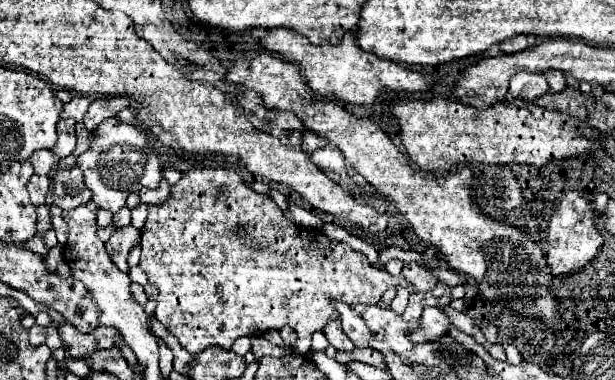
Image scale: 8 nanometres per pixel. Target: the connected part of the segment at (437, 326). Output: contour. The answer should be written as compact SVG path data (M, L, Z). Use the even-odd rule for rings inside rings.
M424 308L422 316L420 316L420 324L416 330L406 332L412 344L422 344L422 342L434 342L438 340L448 326L448 318L442 310L438 308Z

